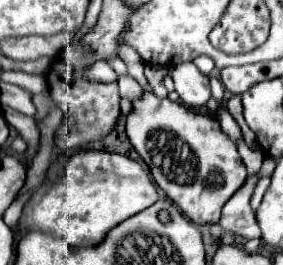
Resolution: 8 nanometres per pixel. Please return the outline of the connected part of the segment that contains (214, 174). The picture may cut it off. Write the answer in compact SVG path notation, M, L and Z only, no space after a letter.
M143 93L143 99L133 101L133 113L127 115L127 135L151 169L155 183L197 225L199 221L219 223L223 205L247 179L239 151L235 143L221 133L219 123L209 115L183 107L183 103Z

